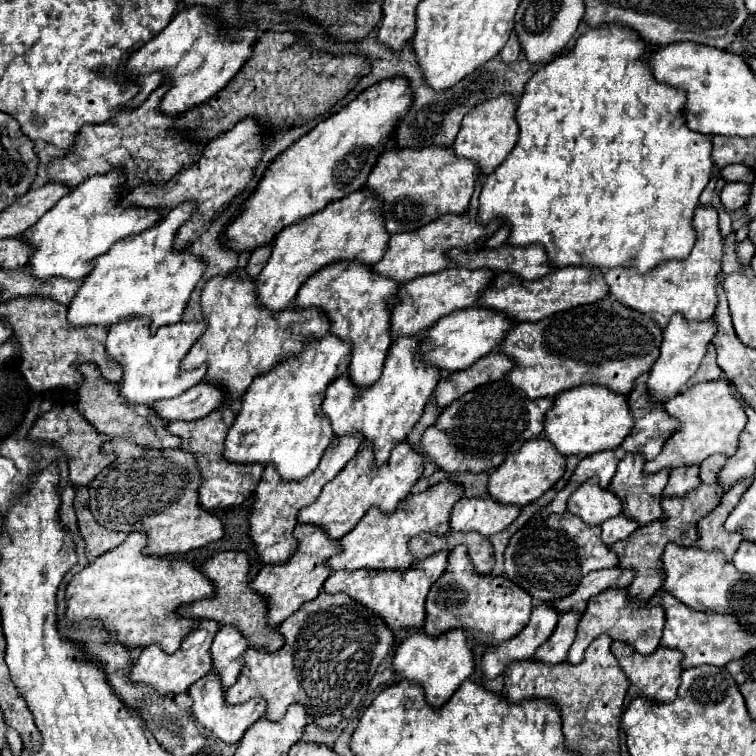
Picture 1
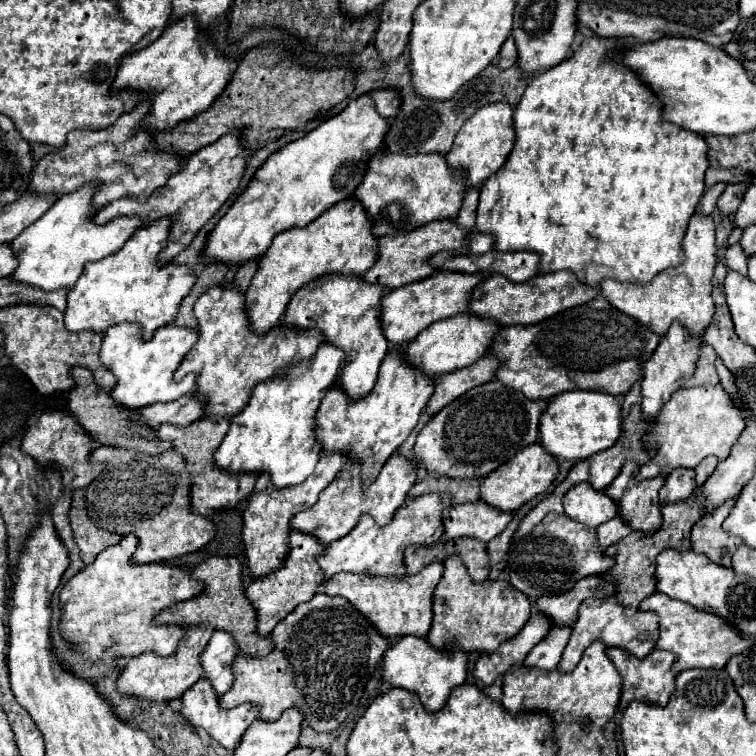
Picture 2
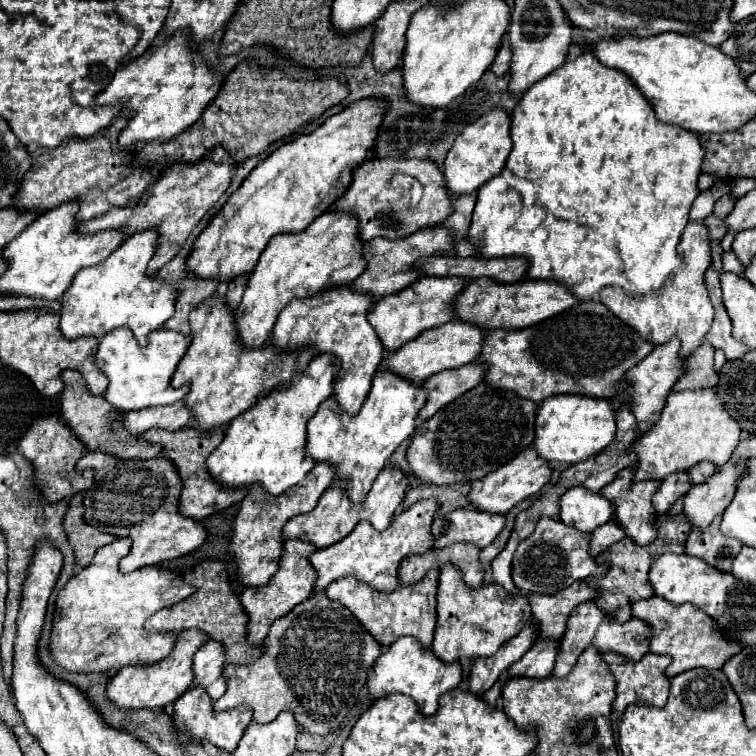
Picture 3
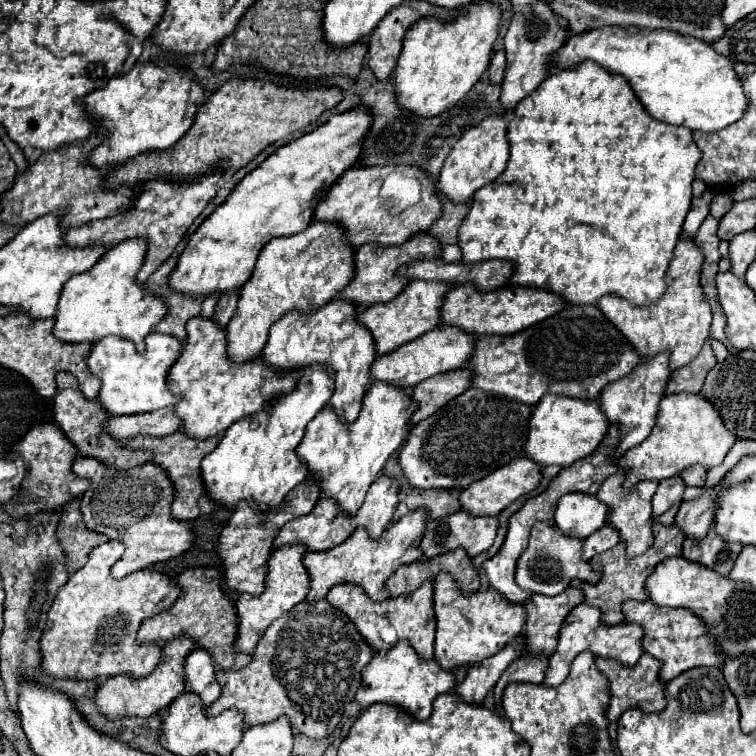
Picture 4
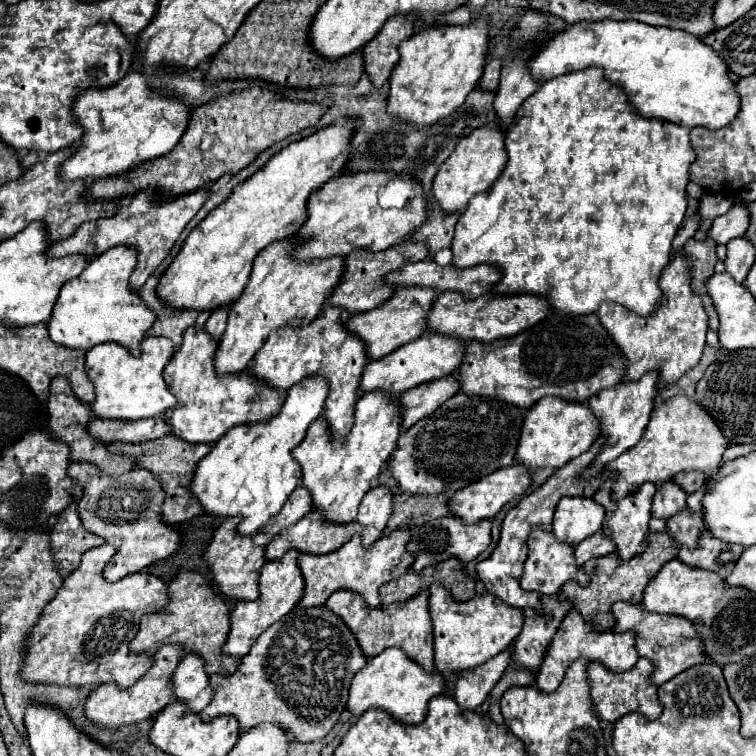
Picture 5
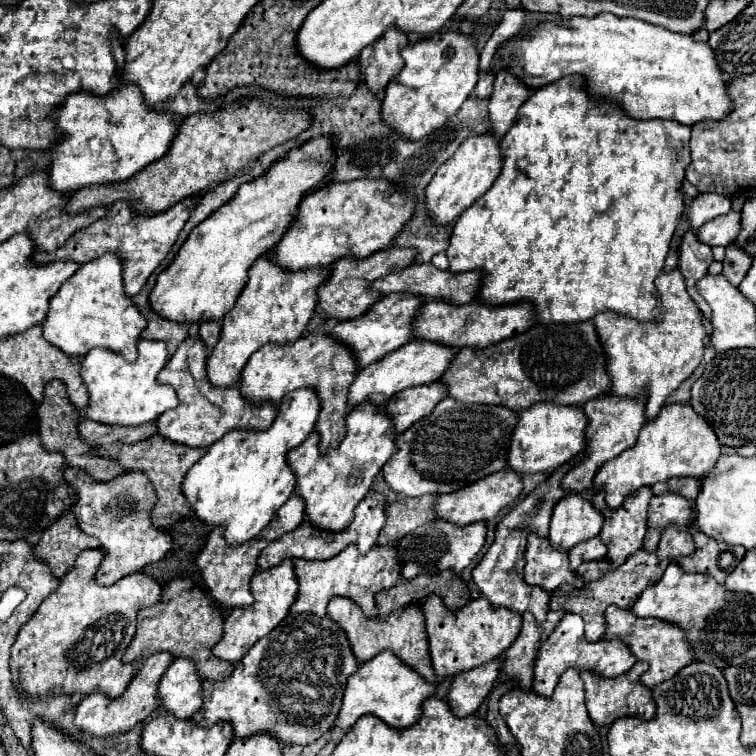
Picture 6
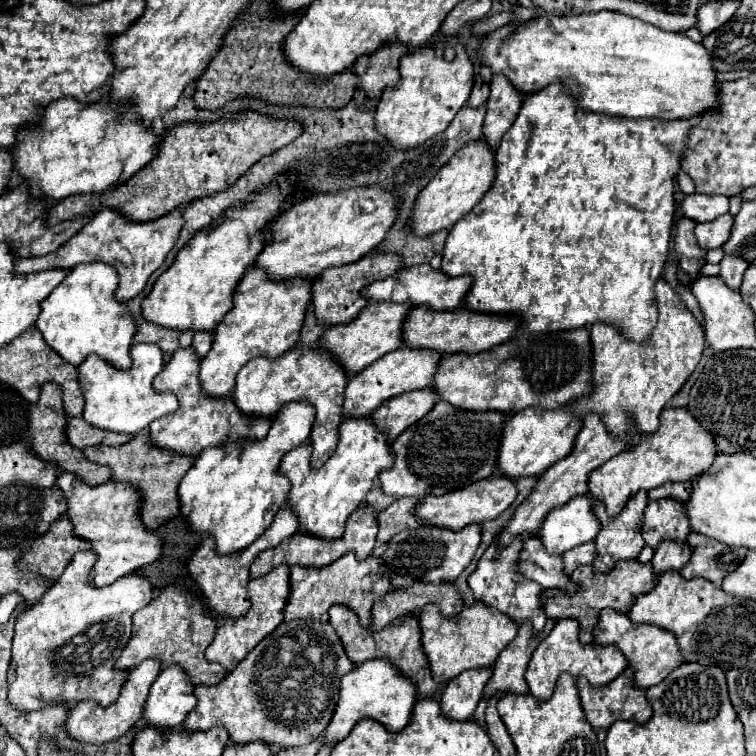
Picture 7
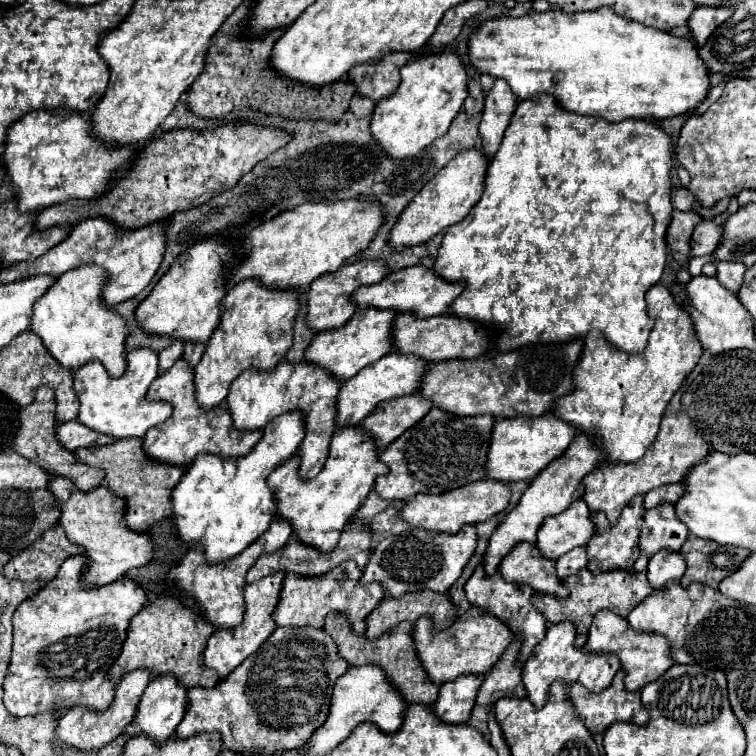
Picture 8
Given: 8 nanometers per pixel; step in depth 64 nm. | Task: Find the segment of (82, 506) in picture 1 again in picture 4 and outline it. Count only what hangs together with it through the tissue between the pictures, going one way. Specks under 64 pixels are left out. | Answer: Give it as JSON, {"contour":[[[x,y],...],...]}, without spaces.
{"contour":[[[68,504],[60,512],[60,522],[58,522],[58,540],[66,556],[66,568],[68,574],[74,574],[86,564],[88,552],[104,542],[108,542],[108,536],[96,534],[86,528],[82,522],[80,506],[78,504]]]}

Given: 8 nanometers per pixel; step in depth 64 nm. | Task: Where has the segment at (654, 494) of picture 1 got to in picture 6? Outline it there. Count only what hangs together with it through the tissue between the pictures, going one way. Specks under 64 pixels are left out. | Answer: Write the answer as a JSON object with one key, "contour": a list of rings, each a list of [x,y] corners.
{"contour":[[[640,488],[618,510],[608,510],[606,506],[596,508],[604,514],[604,526],[600,530],[600,540],[608,548],[606,560],[610,568],[618,568],[630,554],[642,548],[646,536],[646,510],[652,498],[650,488]]]}

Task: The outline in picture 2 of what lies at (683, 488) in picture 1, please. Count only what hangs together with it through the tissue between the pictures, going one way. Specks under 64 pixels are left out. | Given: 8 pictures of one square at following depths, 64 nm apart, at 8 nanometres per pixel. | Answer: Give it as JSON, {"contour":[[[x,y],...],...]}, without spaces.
{"contour":[[[676,468],[676,472],[666,476],[666,482],[660,490],[660,504],[670,504],[670,502],[680,502],[692,494],[692,488],[696,488],[694,480],[694,470],[684,470]]]}

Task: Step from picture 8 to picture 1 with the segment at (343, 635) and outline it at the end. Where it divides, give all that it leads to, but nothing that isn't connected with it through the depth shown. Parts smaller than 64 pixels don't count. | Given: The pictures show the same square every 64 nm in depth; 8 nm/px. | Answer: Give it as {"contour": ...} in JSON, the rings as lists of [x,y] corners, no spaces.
{"contour":[[[446,554],[430,556],[422,562],[416,562],[408,572],[372,572],[372,570],[354,570],[354,572],[332,572],[324,582],[324,592],[342,592],[352,600],[366,606],[370,612],[380,616],[388,628],[398,630],[422,630],[426,620],[426,596],[432,584],[446,570]]]}

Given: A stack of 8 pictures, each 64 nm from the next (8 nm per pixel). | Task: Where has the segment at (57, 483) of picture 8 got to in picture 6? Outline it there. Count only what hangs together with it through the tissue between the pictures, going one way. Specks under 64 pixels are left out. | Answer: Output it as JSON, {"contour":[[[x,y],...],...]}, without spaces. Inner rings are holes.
{"contour":[[[66,468],[64,480],[78,494],[78,502],[72,510],[80,530],[88,536],[98,538],[100,550],[104,550],[102,564],[96,572],[96,582],[100,586],[110,586],[112,582],[118,582],[120,578],[138,572],[152,562],[158,562],[170,550],[170,534],[152,528],[148,512],[152,510],[152,500],[156,500],[156,496],[152,496],[152,484],[148,484],[144,476],[130,472],[102,484],[94,482],[86,472],[80,472],[78,468]],[[112,502],[124,502],[124,508],[114,510]]]}

